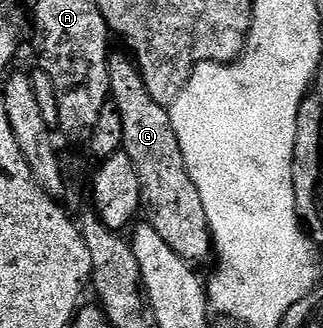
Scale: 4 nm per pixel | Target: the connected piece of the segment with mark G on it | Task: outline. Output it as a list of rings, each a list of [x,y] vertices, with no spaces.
[[[112,54],[108,60],[110,102],[121,109],[121,125],[125,128],[123,151],[137,169],[139,183],[143,187],[142,202],[146,210],[147,207],[151,210],[149,222],[168,242],[173,253],[189,264],[200,265],[213,255],[211,226],[209,217],[205,217],[201,193],[197,193],[197,185],[193,185],[193,177],[189,177],[170,110],[157,105],[157,101],[149,97],[149,89],[145,89],[145,81],[132,56],[122,54]]]

